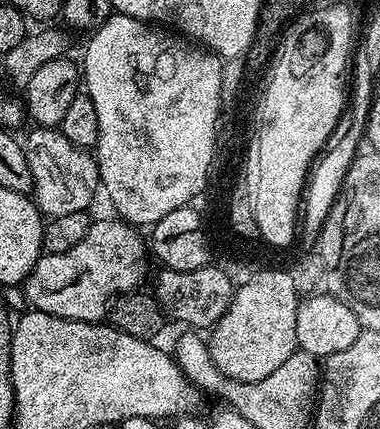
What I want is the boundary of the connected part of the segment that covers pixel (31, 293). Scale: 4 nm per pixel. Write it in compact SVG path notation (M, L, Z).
M109 218L102 222L90 221L87 236L83 236L75 248L58 254L42 253L23 283L28 305L51 316L100 323L118 295L136 291L145 278L147 242L130 223L116 221Z

